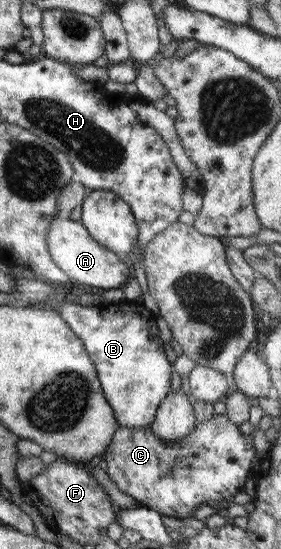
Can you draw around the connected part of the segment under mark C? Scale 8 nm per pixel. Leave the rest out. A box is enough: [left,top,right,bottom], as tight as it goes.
[106,414,258,522]

